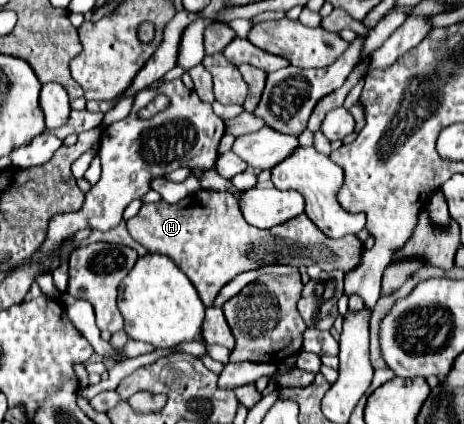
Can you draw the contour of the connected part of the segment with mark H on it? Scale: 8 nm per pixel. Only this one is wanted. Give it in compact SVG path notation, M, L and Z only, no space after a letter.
M198 190L194 196L186 196L178 204L168 204L164 200L142 204L140 212L128 220L128 232L150 254L166 254L178 262L196 286L204 306L212 306L220 290L242 272L270 264L290 264L296 268L318 264L330 272L336 268L348 272L358 264L362 248L356 236L344 236L338 240L322 236L322 232L310 224L306 214L300 214L278 228L254 228L252 224L246 224L238 196L214 190Z

